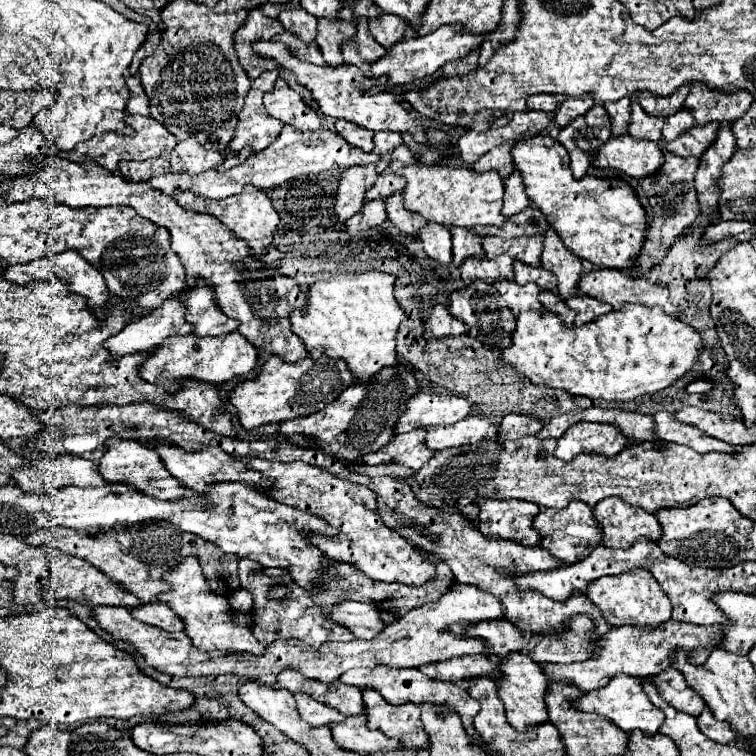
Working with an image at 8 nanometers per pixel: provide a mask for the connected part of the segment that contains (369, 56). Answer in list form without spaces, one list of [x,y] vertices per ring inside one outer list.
[[[359,17],[355,23],[357,23],[357,33],[353,35],[353,39],[345,39],[341,43],[341,53],[347,63],[353,63],[365,75],[369,75],[369,65],[375,59],[381,59],[381,55],[385,55],[385,47],[379,45],[373,39],[373,35],[369,35],[365,17]]]

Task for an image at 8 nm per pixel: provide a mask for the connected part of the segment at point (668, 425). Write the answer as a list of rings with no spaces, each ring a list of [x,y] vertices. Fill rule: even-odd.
[[[667,411],[655,413],[653,421],[655,421],[655,429],[653,431],[655,431],[657,439],[687,445],[687,447],[695,449],[697,453],[709,453],[709,451],[727,451],[727,453],[733,453],[735,451],[725,441],[717,441],[717,439],[705,435],[703,431],[699,431],[697,427],[691,427],[689,423],[677,421]]]

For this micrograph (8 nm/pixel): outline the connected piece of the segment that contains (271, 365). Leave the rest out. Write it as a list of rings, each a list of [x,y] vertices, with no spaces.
[[[273,355],[261,367],[261,373],[251,381],[241,383],[233,393],[229,393],[229,399],[239,411],[241,425],[245,429],[255,429],[271,421],[287,421],[311,415],[337,399],[349,385],[353,385],[353,381],[355,377],[343,359],[321,355],[319,359],[305,357],[295,363],[287,363],[279,355]]]

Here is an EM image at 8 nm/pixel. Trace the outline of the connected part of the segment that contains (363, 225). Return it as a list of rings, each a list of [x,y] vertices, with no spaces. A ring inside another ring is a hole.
[[[371,199],[371,201],[363,201],[361,211],[357,215],[353,215],[353,219],[349,219],[345,225],[347,225],[347,231],[351,233],[351,237],[357,237],[361,231],[377,227],[385,219],[387,219],[385,201],[383,199]]]

